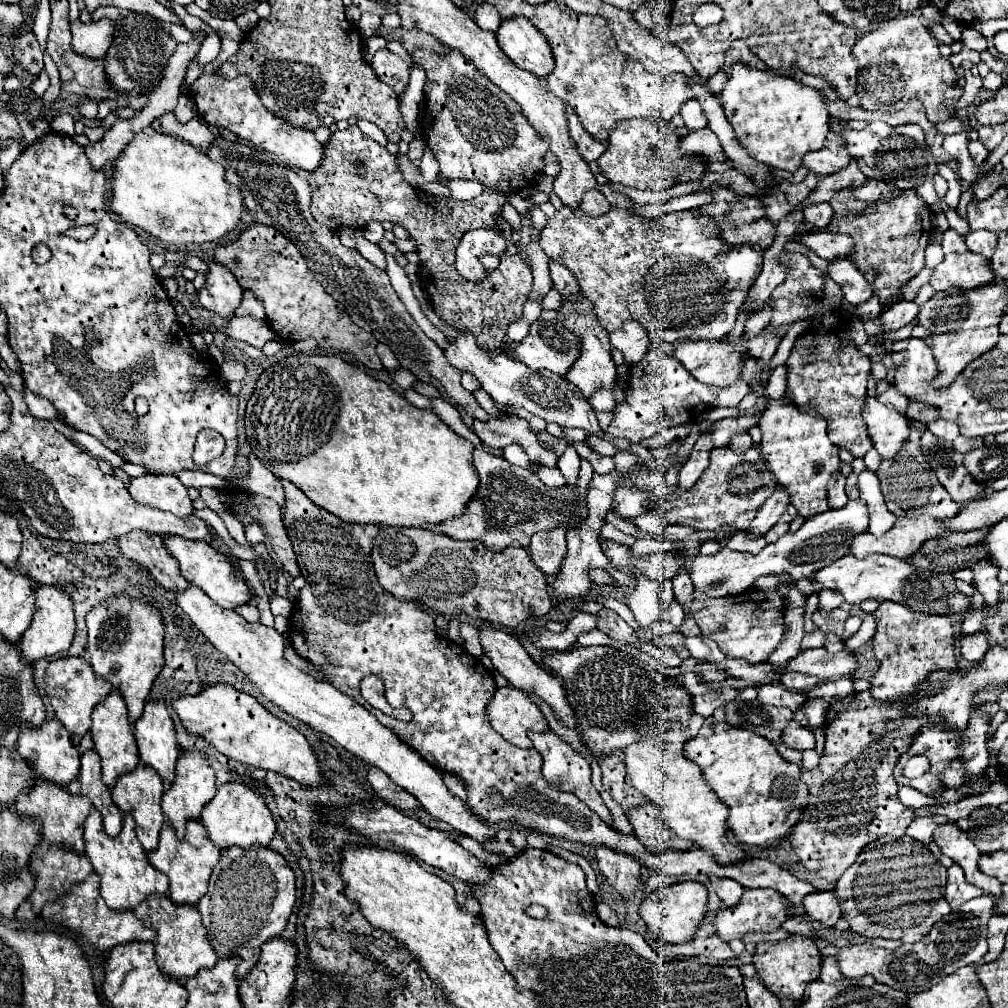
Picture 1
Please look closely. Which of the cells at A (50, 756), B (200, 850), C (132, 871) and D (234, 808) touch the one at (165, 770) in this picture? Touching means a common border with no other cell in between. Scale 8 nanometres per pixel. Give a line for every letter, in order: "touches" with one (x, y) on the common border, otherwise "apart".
A: apart
B: apart
C: apart
D: apart

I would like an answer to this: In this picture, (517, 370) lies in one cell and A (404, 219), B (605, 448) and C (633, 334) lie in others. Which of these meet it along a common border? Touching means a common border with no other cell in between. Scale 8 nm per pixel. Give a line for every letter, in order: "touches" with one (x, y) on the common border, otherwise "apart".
A: touches (478, 344)
B: touches (595, 435)
C: apart

